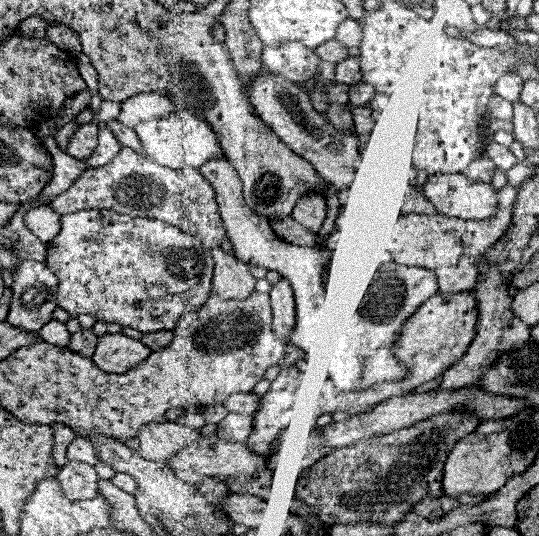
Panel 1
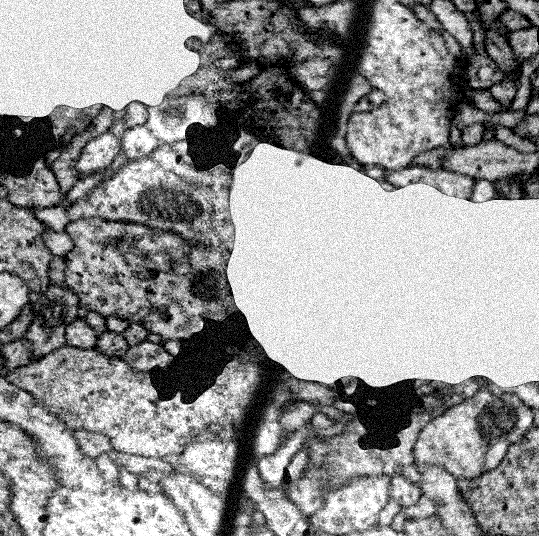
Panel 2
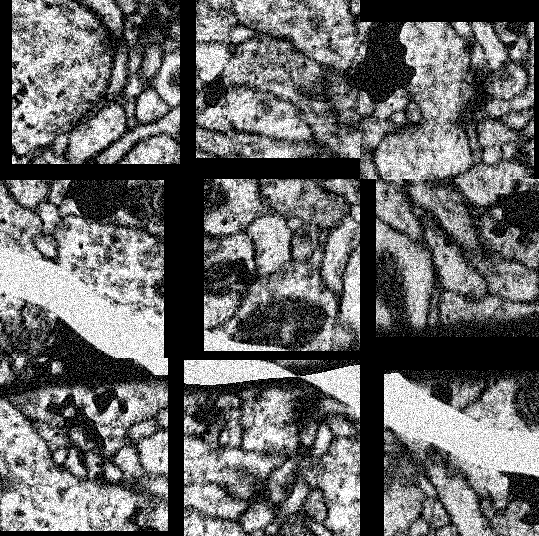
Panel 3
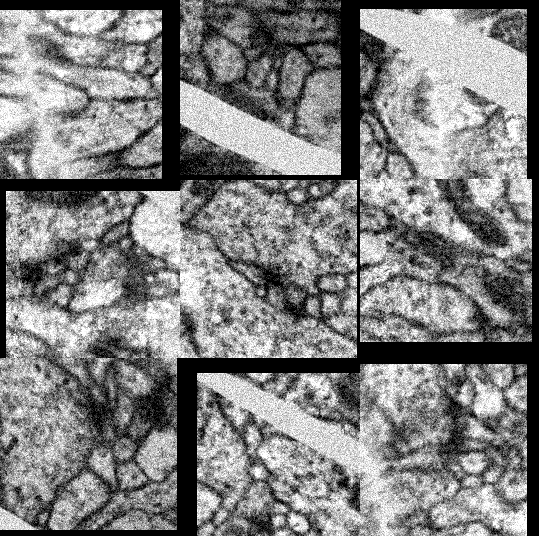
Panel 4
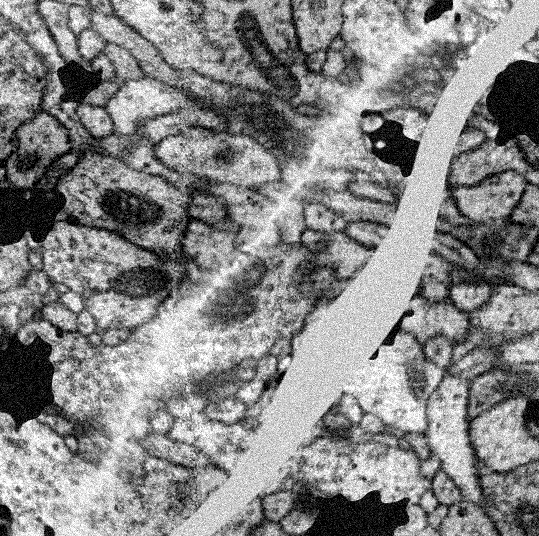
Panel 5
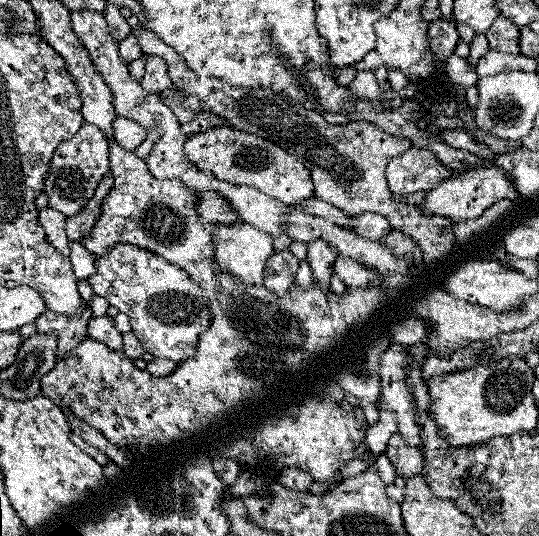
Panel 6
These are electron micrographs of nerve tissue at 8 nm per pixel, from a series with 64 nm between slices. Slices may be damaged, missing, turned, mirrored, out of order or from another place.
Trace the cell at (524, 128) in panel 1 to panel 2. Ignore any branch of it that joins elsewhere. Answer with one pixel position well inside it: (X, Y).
(505, 93)

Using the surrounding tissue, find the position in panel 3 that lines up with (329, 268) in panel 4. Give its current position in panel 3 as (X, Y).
(133, 413)

